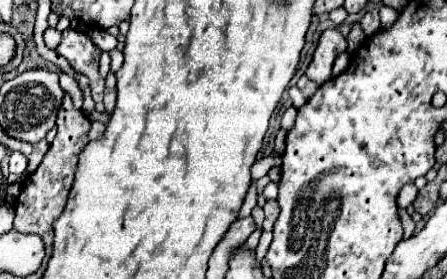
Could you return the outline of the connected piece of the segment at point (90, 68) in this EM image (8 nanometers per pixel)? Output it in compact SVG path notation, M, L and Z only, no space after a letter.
M67 28L61 32L61 44L57 46L57 52L65 56L77 72L89 78L93 100L103 102L103 78L97 72L101 50L93 44L93 40L87 34Z

